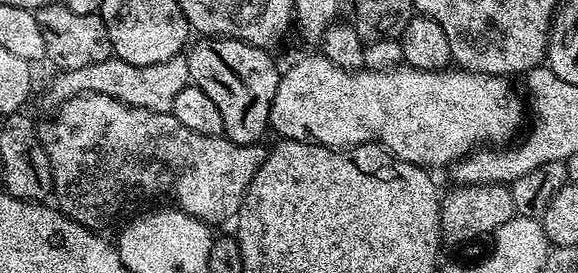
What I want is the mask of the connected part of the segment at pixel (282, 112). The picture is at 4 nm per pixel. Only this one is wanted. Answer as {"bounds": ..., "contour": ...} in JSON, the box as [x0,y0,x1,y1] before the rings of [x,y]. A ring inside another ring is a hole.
{"bounds":[269,52,525,168],"contour":[[[315,52],[293,63],[291,70],[282,71],[273,96],[269,126],[279,133],[280,139],[313,141],[336,148],[382,144],[396,158],[415,166],[447,168],[484,144],[505,144],[516,137],[515,132],[525,120],[525,106],[508,82],[497,74],[474,74],[458,68],[414,70],[406,64],[394,70],[346,70]]]}

